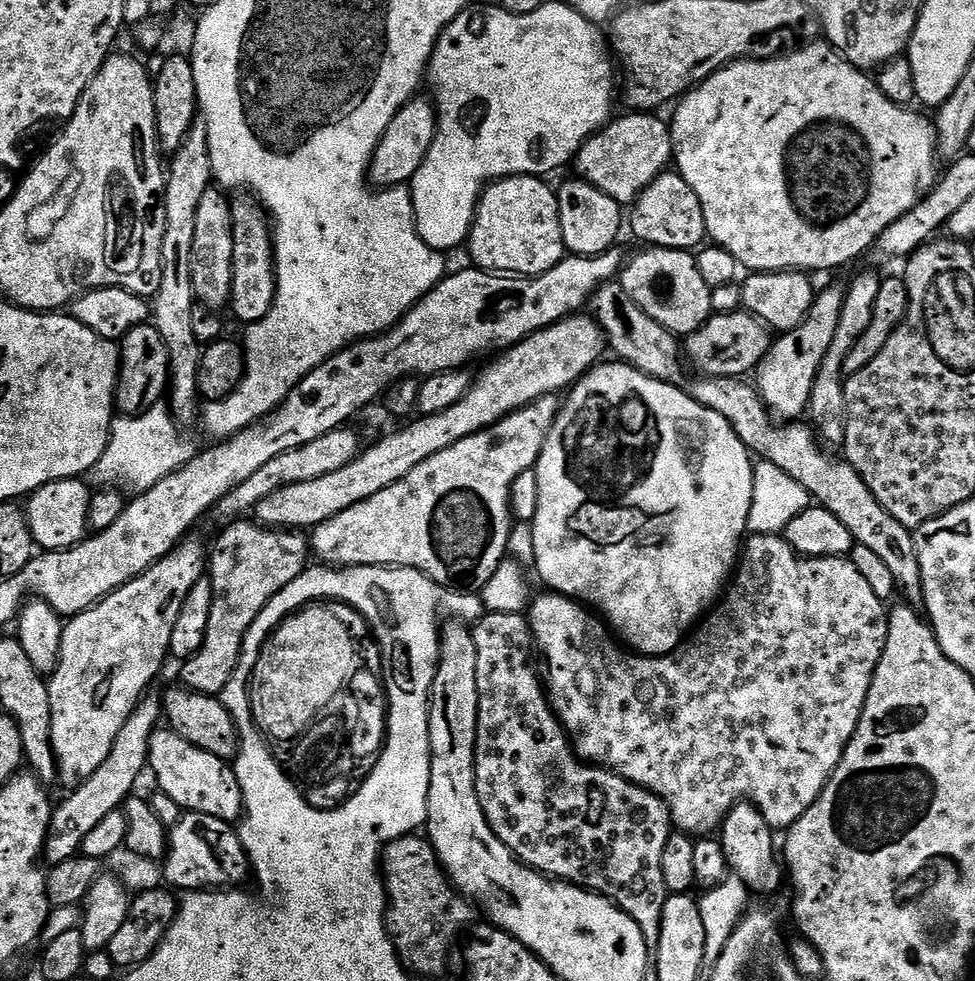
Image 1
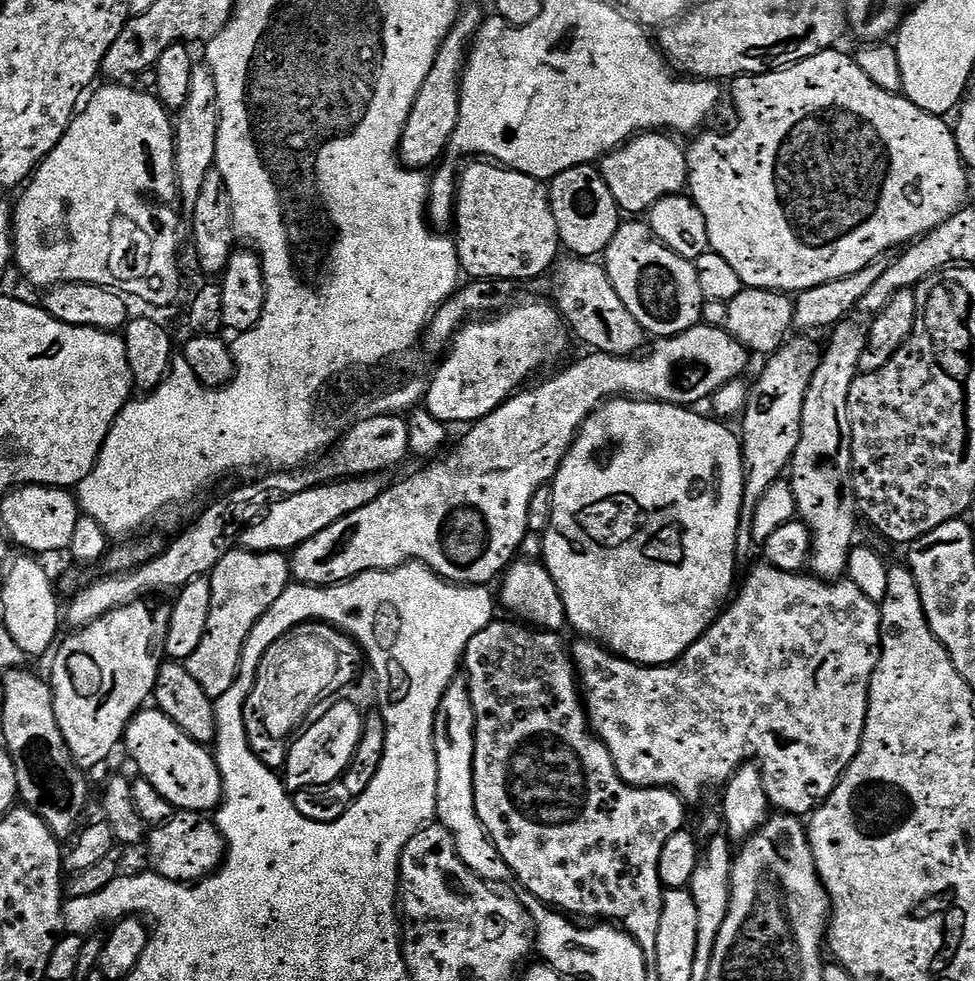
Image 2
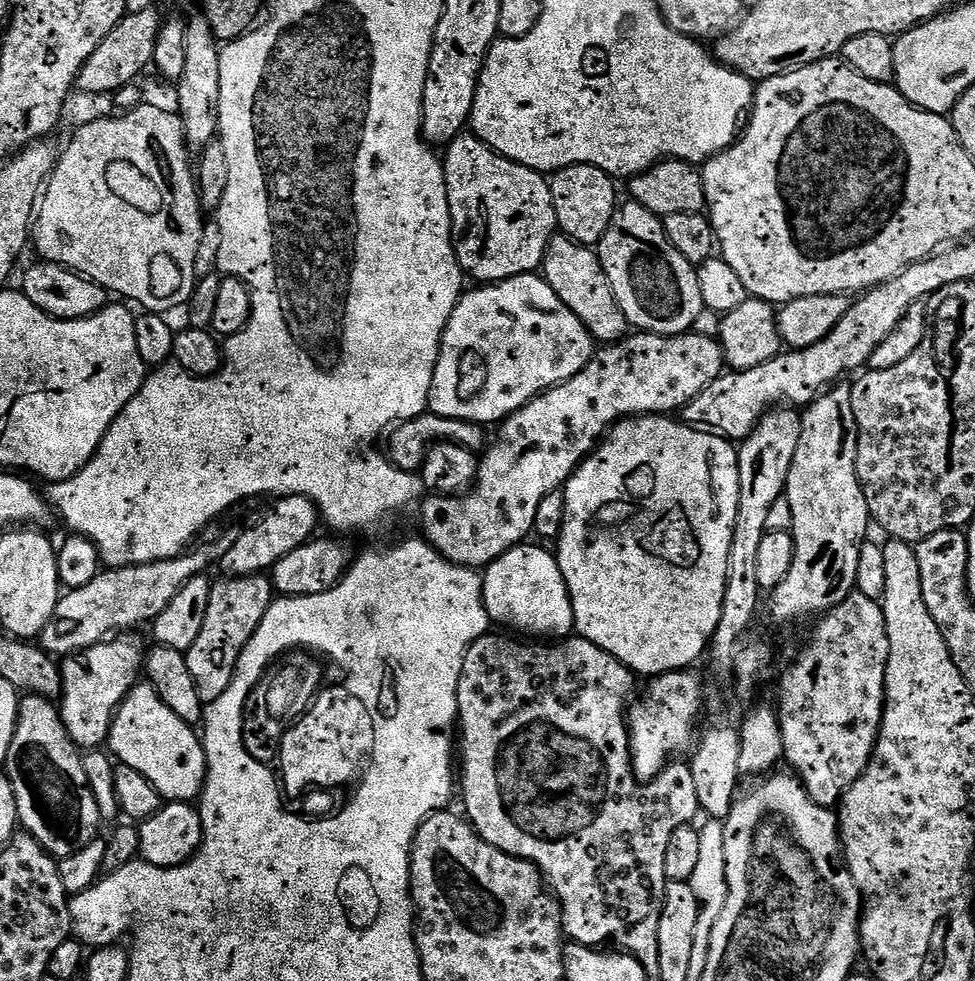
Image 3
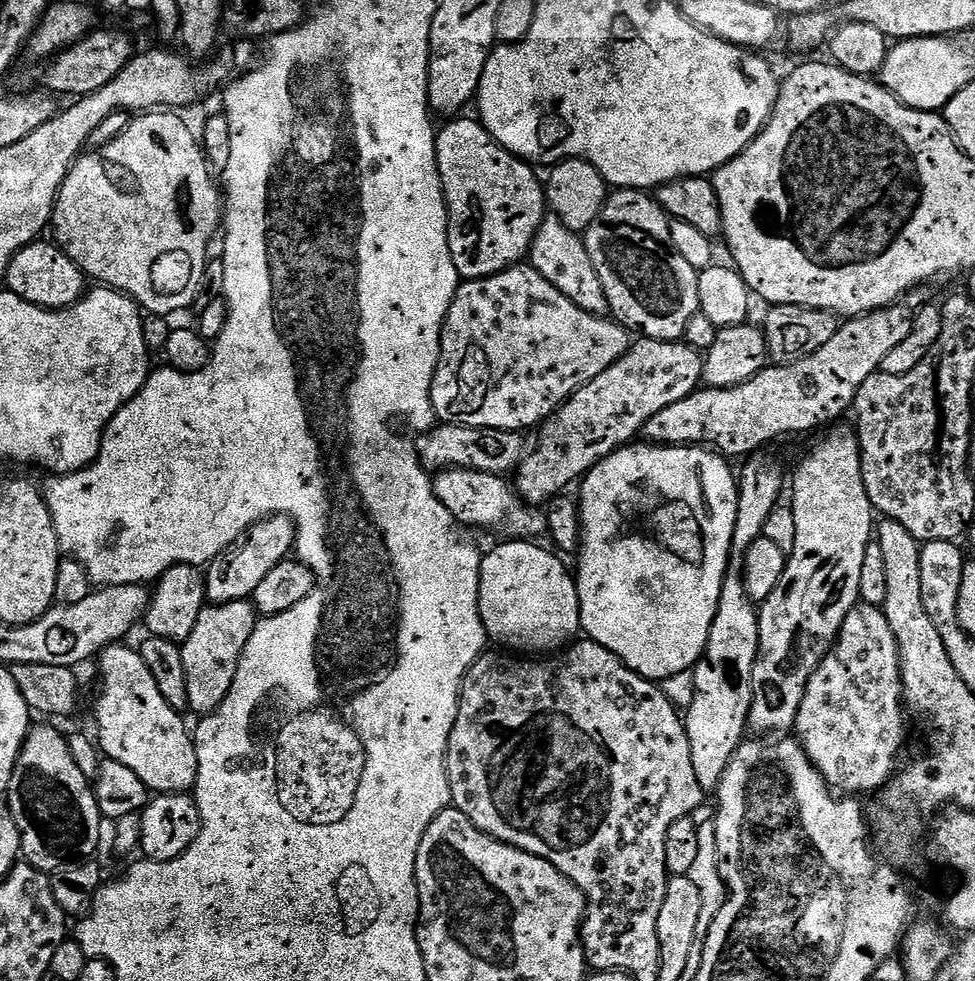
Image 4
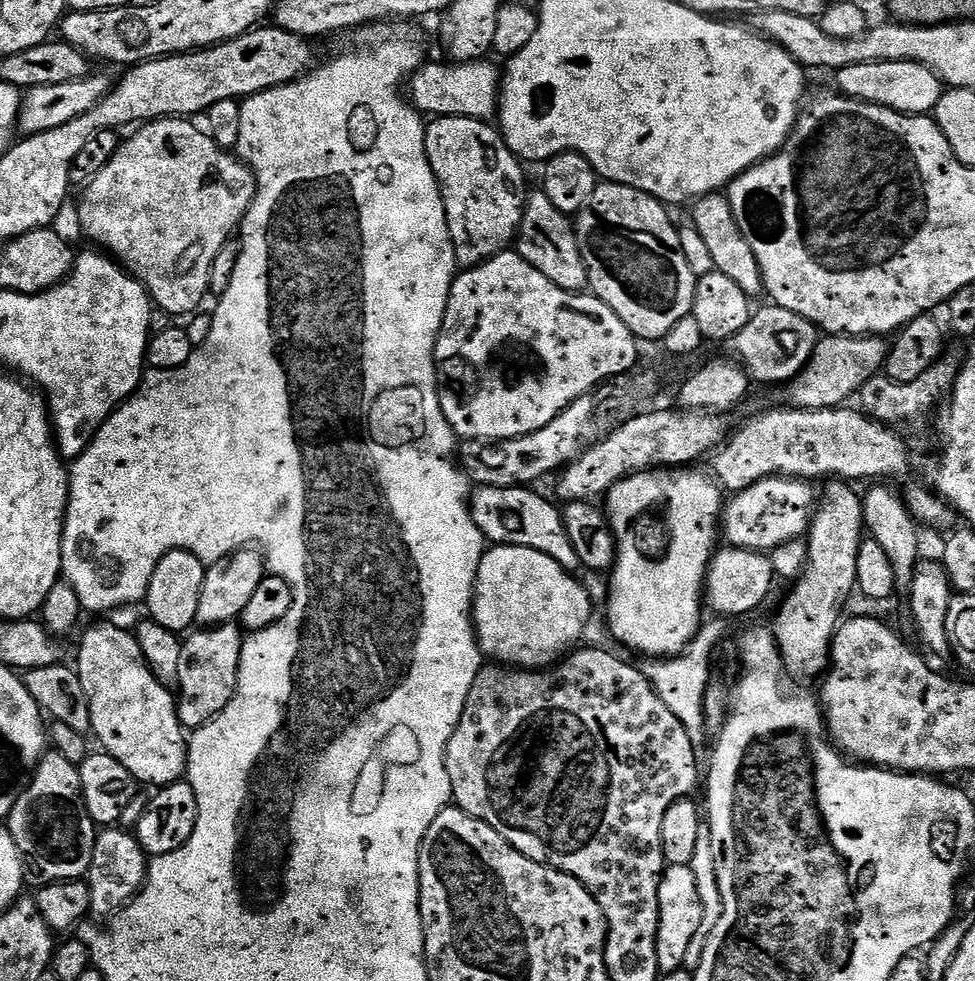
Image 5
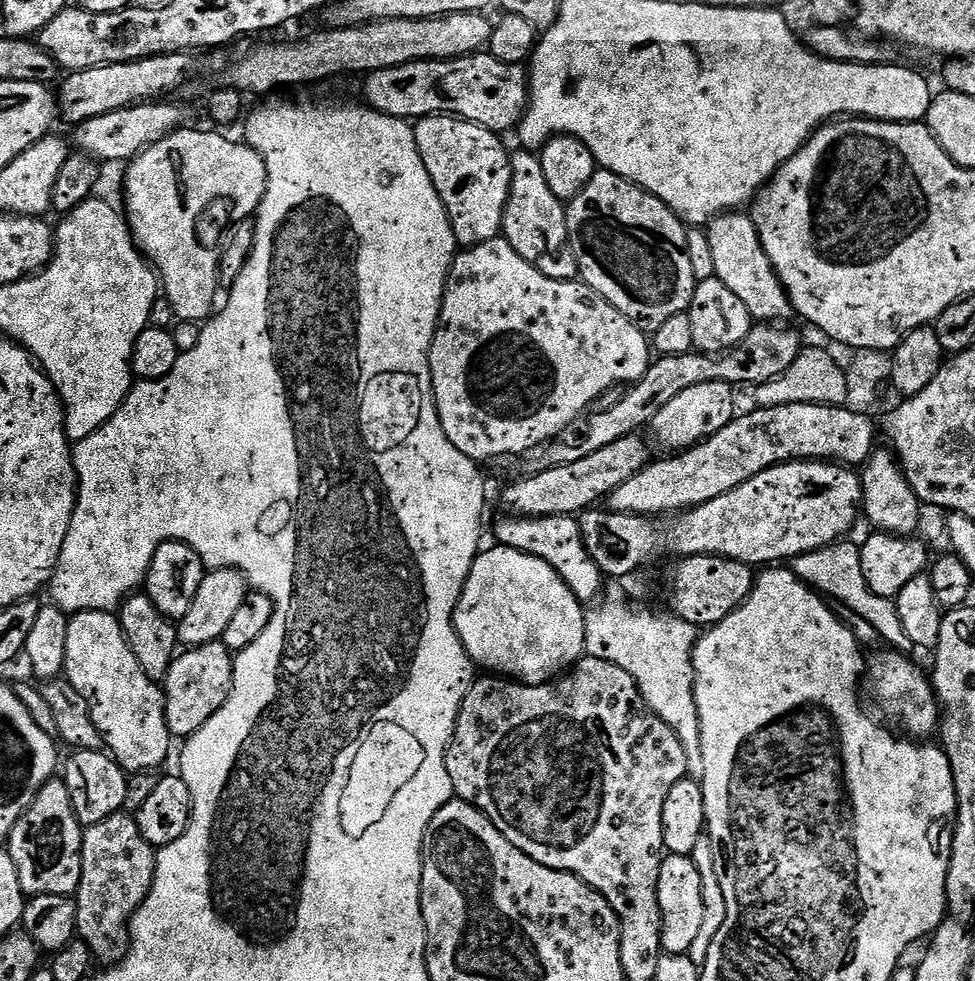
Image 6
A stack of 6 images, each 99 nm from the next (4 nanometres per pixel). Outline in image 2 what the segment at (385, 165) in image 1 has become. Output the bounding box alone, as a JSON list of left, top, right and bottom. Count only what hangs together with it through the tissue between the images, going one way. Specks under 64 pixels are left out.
[398,4,482,170]

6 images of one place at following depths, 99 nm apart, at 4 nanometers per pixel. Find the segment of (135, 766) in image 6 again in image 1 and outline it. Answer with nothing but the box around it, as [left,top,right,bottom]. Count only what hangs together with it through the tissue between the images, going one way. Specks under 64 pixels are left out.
[148,730,244,822]

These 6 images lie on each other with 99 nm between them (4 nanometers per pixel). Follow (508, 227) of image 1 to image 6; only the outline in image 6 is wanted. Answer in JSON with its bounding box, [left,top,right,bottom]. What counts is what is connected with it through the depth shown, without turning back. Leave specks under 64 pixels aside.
[414,116,512,249]

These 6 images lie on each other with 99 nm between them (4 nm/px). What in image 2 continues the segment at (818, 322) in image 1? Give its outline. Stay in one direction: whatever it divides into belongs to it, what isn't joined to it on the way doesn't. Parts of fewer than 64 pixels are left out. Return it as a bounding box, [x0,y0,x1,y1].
[736,336,822,560]

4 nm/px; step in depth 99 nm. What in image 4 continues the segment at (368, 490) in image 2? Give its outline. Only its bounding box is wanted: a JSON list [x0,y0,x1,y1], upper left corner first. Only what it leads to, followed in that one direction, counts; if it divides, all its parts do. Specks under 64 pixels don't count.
[206,514,296,604]

